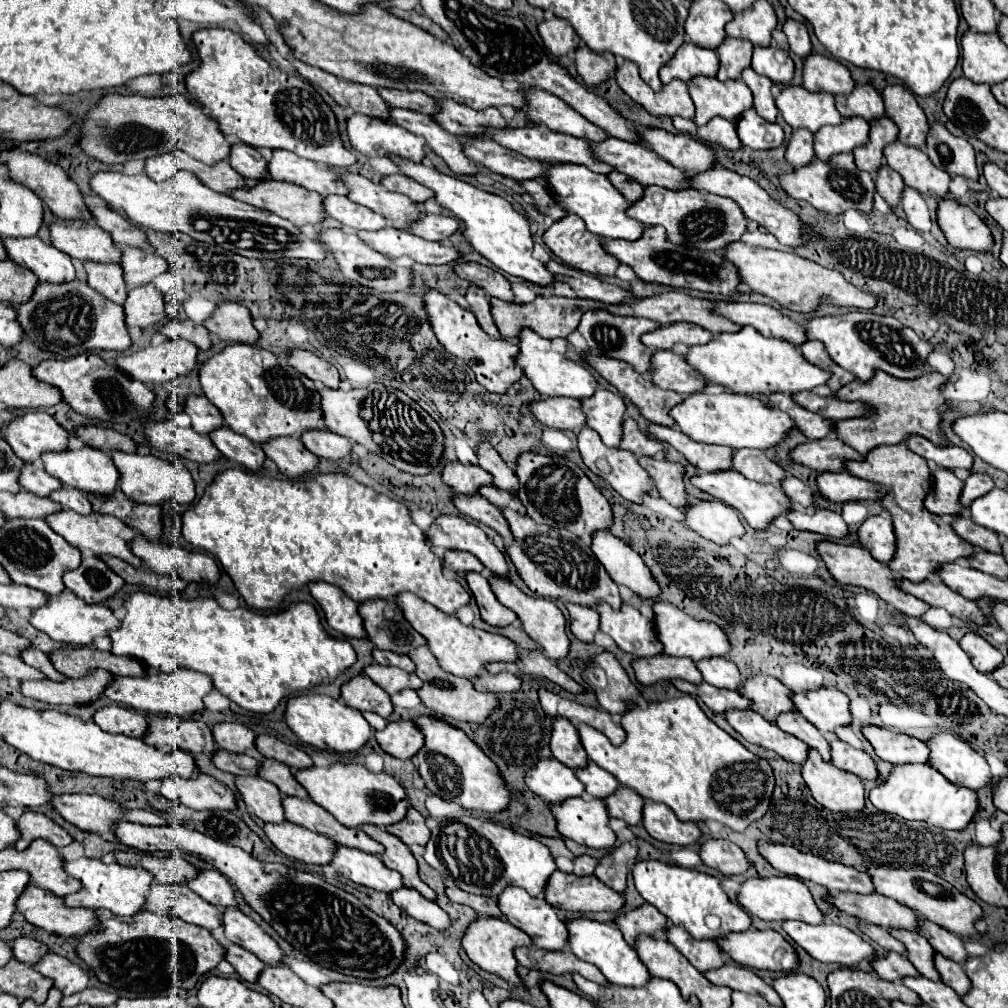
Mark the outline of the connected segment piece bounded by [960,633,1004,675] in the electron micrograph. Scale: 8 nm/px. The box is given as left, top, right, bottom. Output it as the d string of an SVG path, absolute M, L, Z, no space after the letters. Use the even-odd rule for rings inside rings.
M966 633L960 639L960 647L968 653L974 667L984 675L990 675L994 669L1002 665L1002 653L994 649L986 639L982 639L978 633Z

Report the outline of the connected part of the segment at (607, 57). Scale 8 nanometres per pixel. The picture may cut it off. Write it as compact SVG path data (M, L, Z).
M584 43L576 49L576 71L588 85L604 83L616 69L612 53L592 53Z

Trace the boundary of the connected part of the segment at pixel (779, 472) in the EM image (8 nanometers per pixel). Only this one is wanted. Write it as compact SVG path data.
M758 449L734 451L734 467L752 481L768 483L768 485L776 485L776 487L786 477L786 471L778 463L768 459L764 455L764 451L758 451Z

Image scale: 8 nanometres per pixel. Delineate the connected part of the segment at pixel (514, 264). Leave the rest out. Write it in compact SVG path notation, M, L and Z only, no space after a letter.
M398 159L396 165L398 165L400 173L412 177L414 181L422 183L424 187L428 187L436 193L436 201L442 207L446 207L448 211L452 211L452 215L458 217L466 225L464 237L470 241L470 245L478 253L482 253L488 261L492 261L500 271L514 275L514 277L520 277L520 279L534 283L534 285L540 285L540 287L554 285L558 281L558 277L552 275L546 269L546 265L532 255L534 239L532 239L532 233L530 233L530 223L506 199L492 195L492 193L486 193L486 191L482 191L482 189L478 189L478 187L474 187L466 181L460 181L456 177L444 175L436 169L422 165L422 163L416 165L412 161Z

